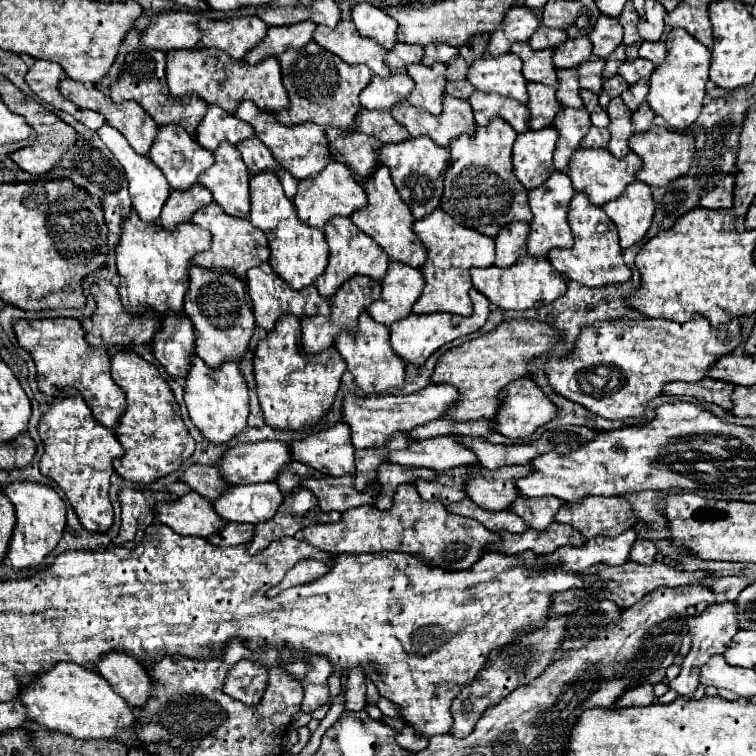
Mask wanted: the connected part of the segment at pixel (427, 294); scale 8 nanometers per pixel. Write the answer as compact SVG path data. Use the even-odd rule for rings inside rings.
M436 209L420 221L414 221L412 229L428 251L428 259L420 269L426 287L420 299L412 305L412 313L456 313L468 317L472 313L472 301L468 295L472 287L470 269L490 267L494 263L494 239L456 223L442 209Z

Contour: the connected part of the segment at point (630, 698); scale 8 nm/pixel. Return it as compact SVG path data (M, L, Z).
M640 685L628 691L614 707L632 707L632 705L650 705L650 703L654 703L652 685Z

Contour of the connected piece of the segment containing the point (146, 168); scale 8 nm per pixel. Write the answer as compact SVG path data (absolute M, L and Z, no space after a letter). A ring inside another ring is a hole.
M104 123L98 129L98 135L100 135L100 139L106 143L106 147L114 153L114 157L120 161L120 165L126 171L126 179L128 179L128 187L130 187L130 197L132 197L132 207L138 211L140 219L146 219L146 223L156 223L158 217L160 217L162 205L166 203L166 199L170 195L170 187L168 187L168 181L164 179L162 171L146 155L136 153L128 145L128 141L124 139L124 135L118 129L110 127L108 123Z

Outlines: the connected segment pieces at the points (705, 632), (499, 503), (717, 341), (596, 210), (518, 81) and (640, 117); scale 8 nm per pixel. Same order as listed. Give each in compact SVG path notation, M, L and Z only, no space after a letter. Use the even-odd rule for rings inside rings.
M720 603L720 605L710 605L702 615L688 617L688 629L692 635L692 649L688 657L682 663L680 675L670 681L670 689L678 691L680 697L692 697L694 689L698 687L698 669L702 663L706 663L712 655L724 655L724 647L732 641L732 637L738 633L736 627L736 605L734 603Z
M472 465L468 467L466 493L476 505L488 511L504 511L518 499L514 481L518 477L526 477L528 473L530 469L526 465L498 467L498 469Z
M692 315L686 323L676 323L670 319L614 319L614 321L598 321L592 325L584 325L580 335L570 349L568 357L552 359L544 365L544 373L548 377L548 385L562 397L572 403L578 403L600 415L604 419L640 419L644 415L644 405L660 395L660 387L670 381L700 381L704 371L720 359L722 355L730 355L742 343L742 327L740 321L734 319L728 325L716 329L708 323L704 315Z
M576 193L570 201L568 225L574 235L574 247L572 249L552 249L548 253L548 261L552 263L552 267L556 267L556 271L588 287L600 287L606 283L622 283L630 279L632 273L624 263L622 249L618 245L616 225L608 219L602 207L592 205L586 195Z
M514 53L500 57L480 57L468 69L468 81L484 93L498 93L502 97L526 103L526 79L520 71L520 57Z
M642 103L636 113L632 113L632 125L634 125L634 131L644 131L652 125L654 121L654 111L650 109L648 103Z

